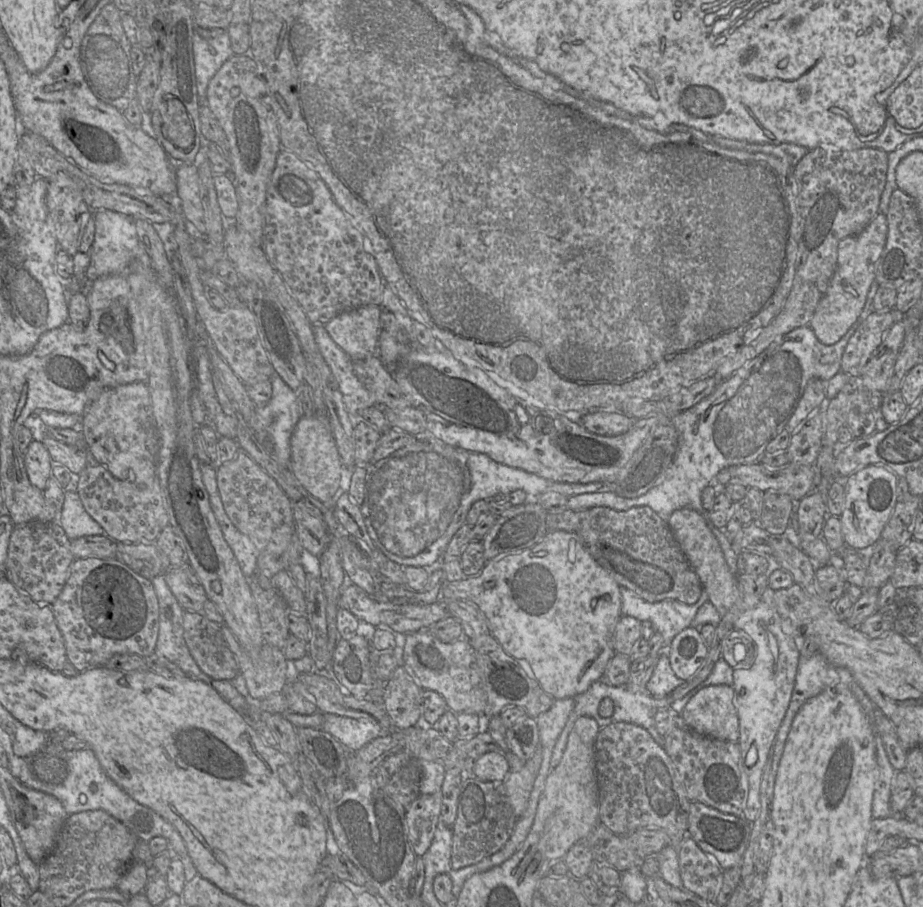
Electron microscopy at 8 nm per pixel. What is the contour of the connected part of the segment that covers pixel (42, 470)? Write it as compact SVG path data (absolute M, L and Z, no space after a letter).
M34 438L24 453L24 465L30 483L44 491L52 475L53 461L45 445Z

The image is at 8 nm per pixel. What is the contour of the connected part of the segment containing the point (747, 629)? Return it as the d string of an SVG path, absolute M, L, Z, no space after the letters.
M762 600L754 609L743 613L734 624L754 643L756 658L749 669L733 668L734 705L739 721L740 767L747 776L748 796L744 816L754 822L761 809L760 785L764 767L778 729L788 709L798 668L800 651L788 622Z

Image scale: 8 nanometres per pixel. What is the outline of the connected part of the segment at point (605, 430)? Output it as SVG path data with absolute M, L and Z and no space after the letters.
M591 412L584 414L580 423L589 432L602 436L617 436L626 433L634 419L620 412Z

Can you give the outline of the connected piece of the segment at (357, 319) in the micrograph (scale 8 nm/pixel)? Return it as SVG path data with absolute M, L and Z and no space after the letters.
M368 305L341 312L324 327L336 345L352 360L361 360L378 351L379 321L379 306Z

